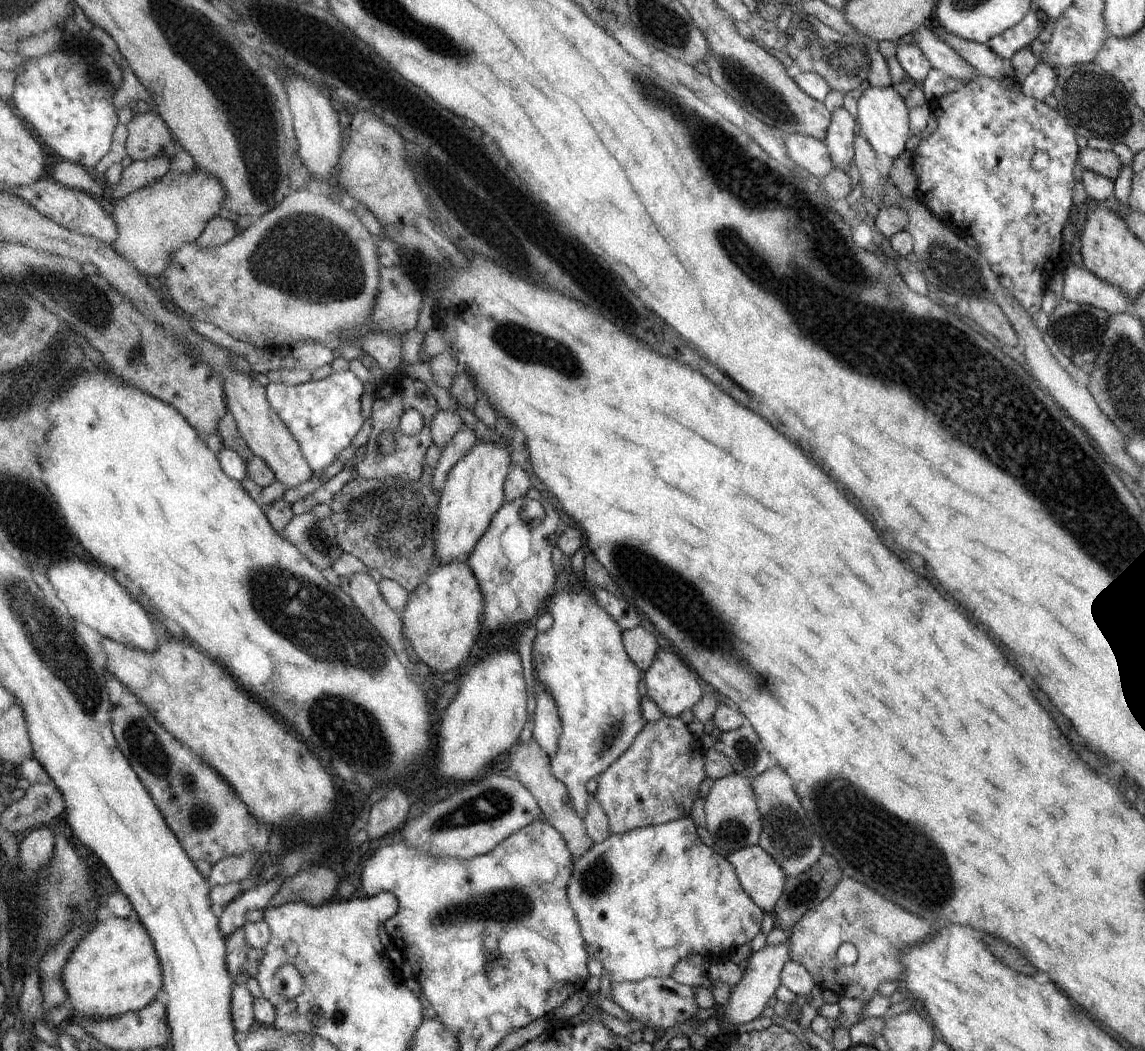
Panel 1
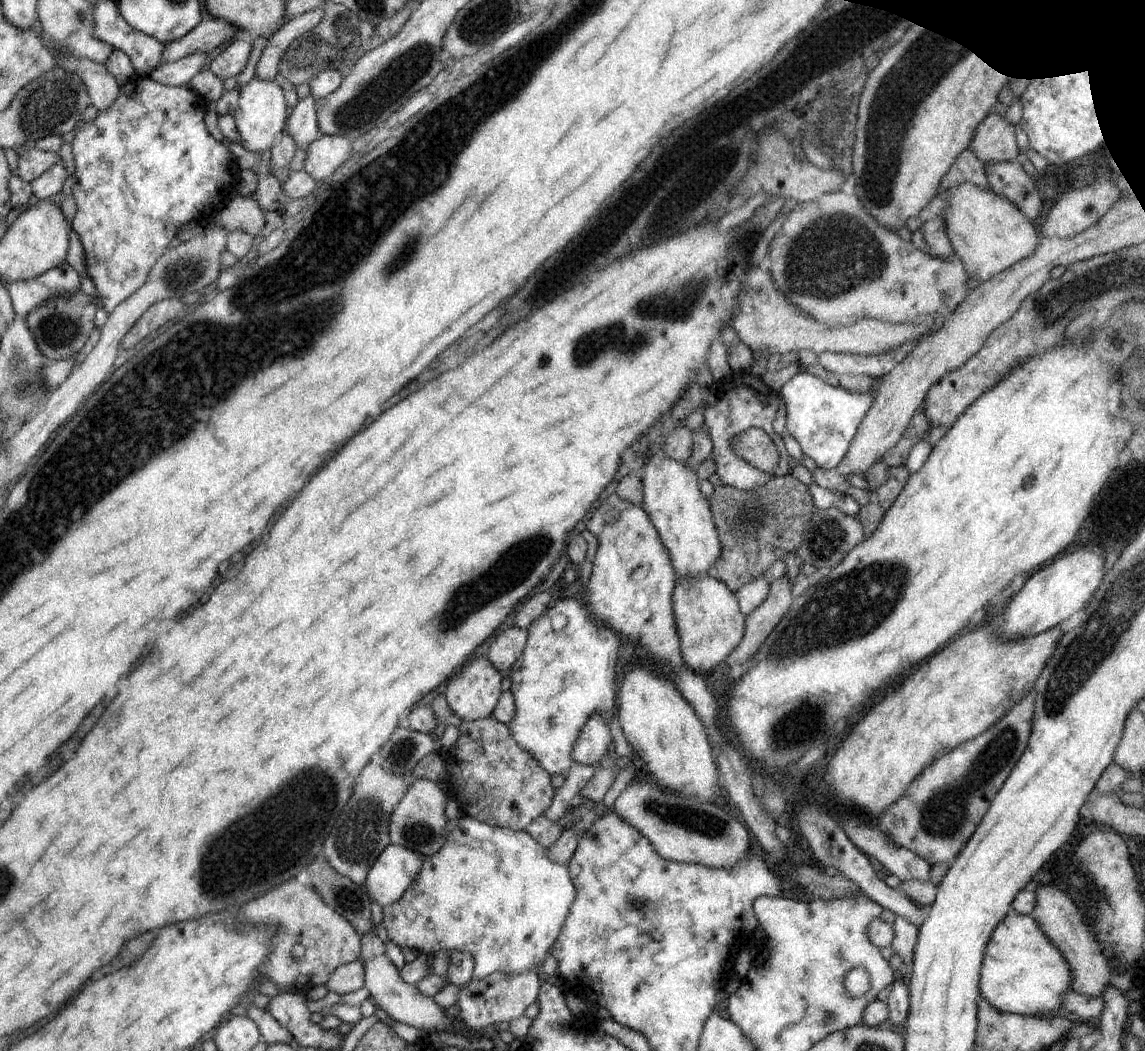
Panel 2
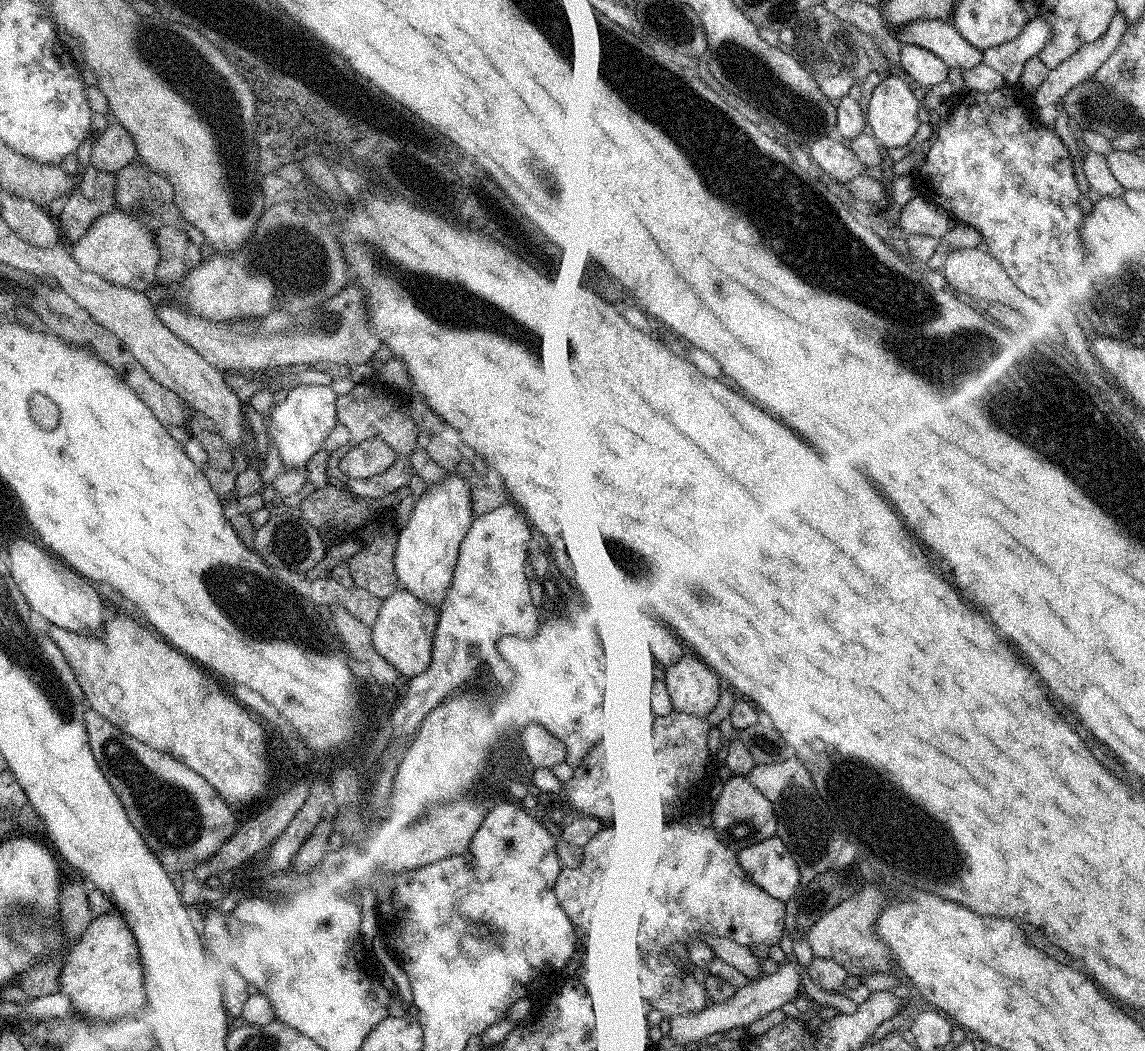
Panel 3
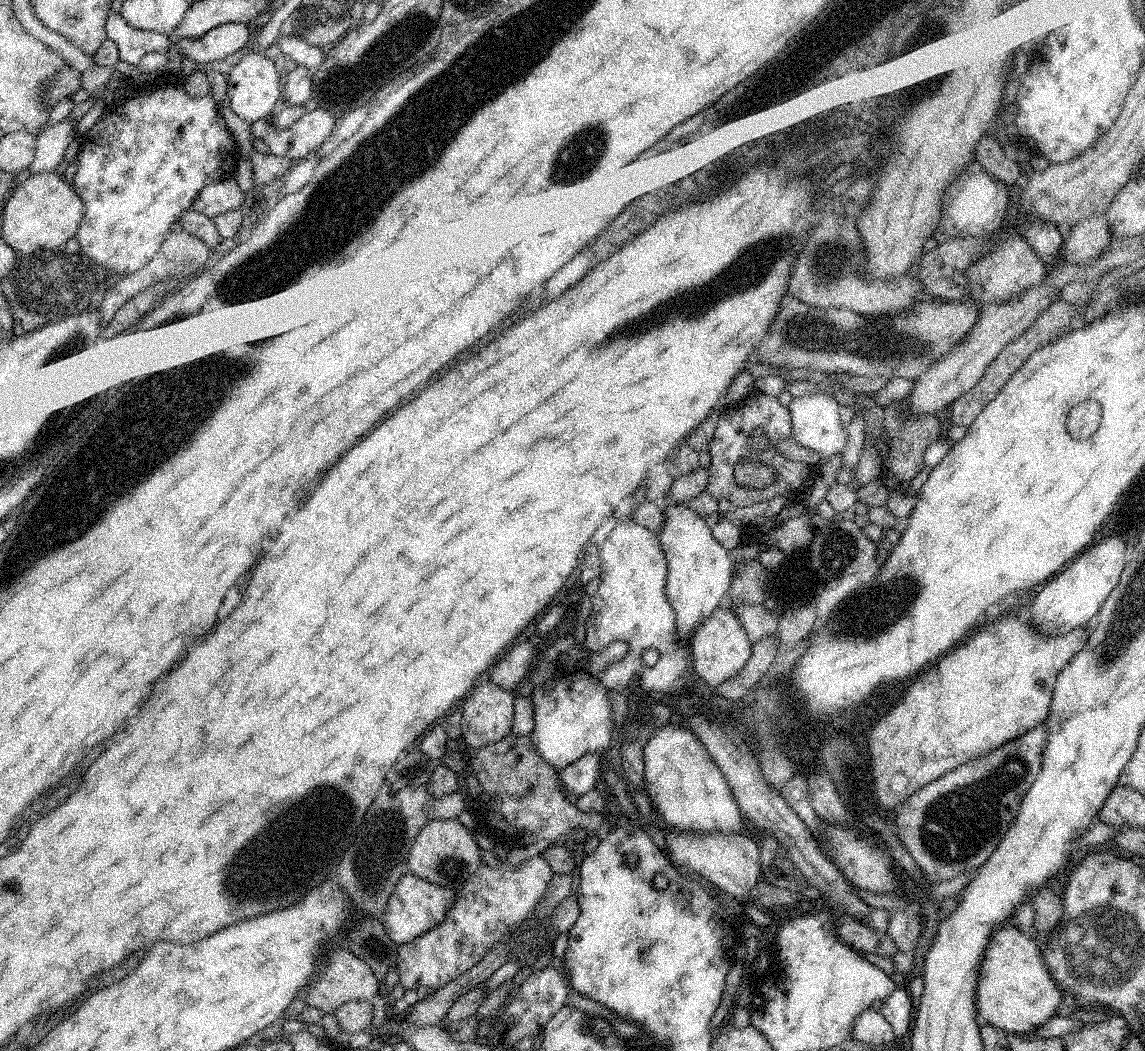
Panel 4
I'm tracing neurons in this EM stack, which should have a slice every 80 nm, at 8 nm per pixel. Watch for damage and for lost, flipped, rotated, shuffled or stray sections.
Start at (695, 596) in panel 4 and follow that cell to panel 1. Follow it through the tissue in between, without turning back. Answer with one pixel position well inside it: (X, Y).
(476, 489)

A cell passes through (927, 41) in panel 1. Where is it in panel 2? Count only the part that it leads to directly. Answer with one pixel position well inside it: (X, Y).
(180, 73)

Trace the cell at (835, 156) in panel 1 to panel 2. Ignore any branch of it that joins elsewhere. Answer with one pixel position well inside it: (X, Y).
(302, 125)

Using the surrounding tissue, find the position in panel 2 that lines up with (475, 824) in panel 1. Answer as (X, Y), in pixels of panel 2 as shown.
(669, 824)

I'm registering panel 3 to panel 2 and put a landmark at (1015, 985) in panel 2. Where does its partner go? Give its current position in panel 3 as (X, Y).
(104, 992)

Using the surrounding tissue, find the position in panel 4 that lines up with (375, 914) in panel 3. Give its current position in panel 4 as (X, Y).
(755, 926)

